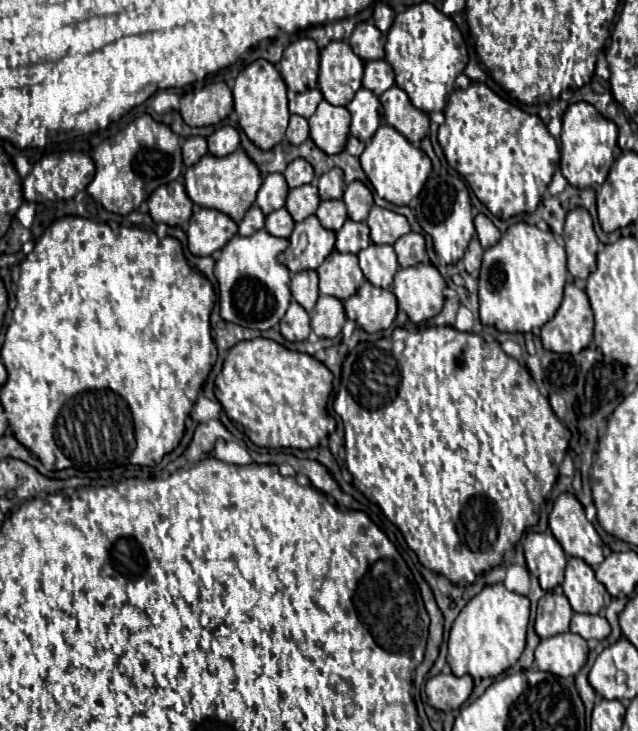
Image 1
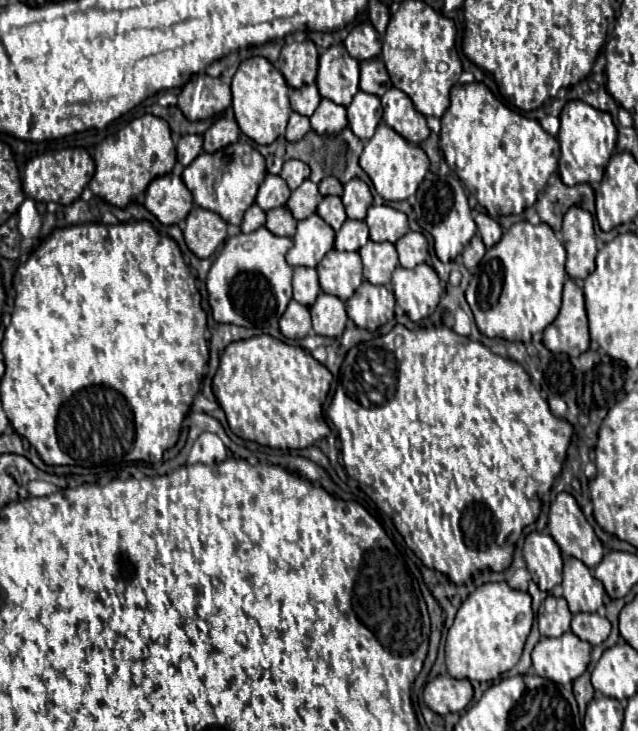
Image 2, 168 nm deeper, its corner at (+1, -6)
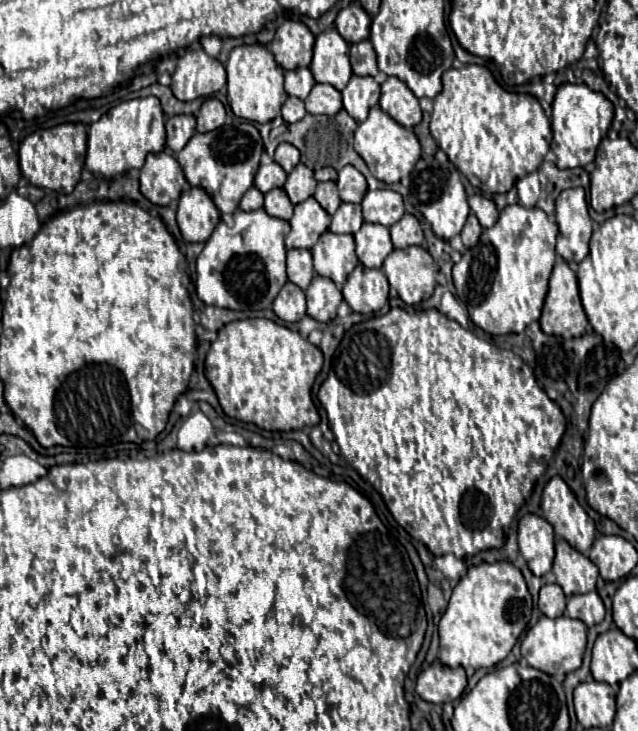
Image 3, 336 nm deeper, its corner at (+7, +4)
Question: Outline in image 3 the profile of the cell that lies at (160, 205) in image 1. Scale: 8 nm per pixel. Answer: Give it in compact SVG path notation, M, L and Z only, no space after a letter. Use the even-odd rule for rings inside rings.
M170 151L150 153L146 157L144 167L140 169L140 191L154 205L168 207L172 201L180 199L178 191L182 195L184 183L186 183L184 173ZM178 179L180 179L180 187L178 187Z

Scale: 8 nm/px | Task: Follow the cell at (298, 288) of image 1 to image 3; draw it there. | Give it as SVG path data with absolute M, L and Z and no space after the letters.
M290 249L286 265L288 265L288 281L298 285L302 291L306 291L314 277L310 251L308 249Z

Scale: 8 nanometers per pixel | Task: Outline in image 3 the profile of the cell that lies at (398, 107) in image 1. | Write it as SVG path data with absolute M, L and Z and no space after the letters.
M388 77L382 83L382 95L380 95L380 107L402 127L412 129L422 121L422 111L418 105L418 99L410 91L406 83L402 83L398 77Z

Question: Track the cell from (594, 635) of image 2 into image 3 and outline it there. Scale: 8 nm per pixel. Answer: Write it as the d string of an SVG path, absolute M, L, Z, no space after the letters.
M596 591L586 593L586 595L572 595L568 599L566 615L572 619L580 619L586 627L594 627L594 625L602 623L602 619L604 619L602 599L598 597Z

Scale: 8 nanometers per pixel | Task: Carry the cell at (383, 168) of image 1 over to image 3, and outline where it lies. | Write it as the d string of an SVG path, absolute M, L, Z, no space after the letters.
M372 107L370 115L364 123L358 125L354 133L354 149L356 153L366 161L370 173L384 183L400 183L404 177L408 177L420 159L420 143L416 135L402 125L398 125L388 113L384 113L380 107Z

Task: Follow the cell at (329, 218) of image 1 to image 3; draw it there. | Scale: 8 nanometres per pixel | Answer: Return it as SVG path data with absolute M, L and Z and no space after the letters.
M334 181L318 183L316 193L314 193L314 199L316 199L316 201L322 205L322 209L326 209L330 215L334 215L334 213L336 213L336 209L338 209L338 205L342 203Z

